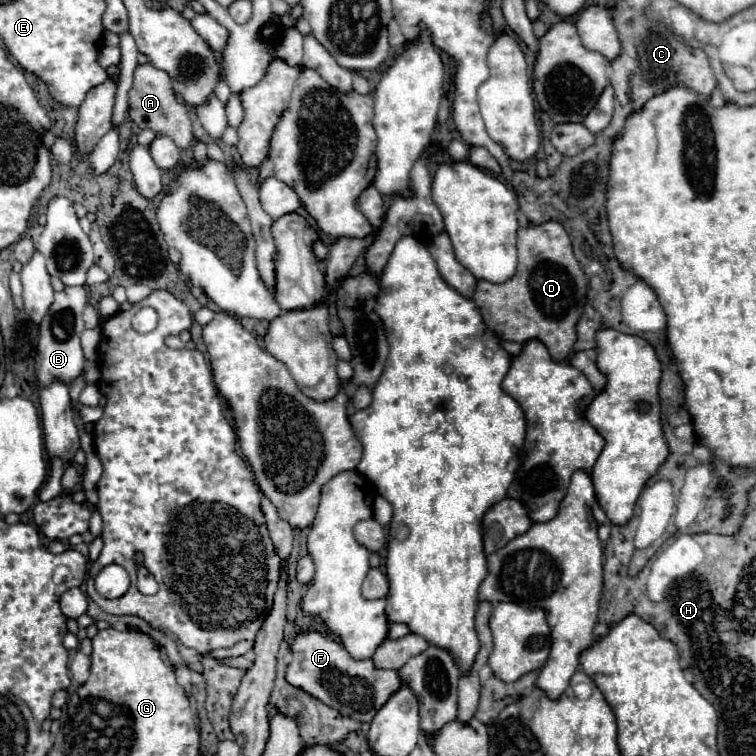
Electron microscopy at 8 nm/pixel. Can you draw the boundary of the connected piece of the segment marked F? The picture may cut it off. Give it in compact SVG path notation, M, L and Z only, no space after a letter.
M321 632L299 634L291 646L291 654L287 682L335 708L339 714L359 722L371 722L381 706L401 688L395 670L379 670L371 660L353 660L339 642Z

